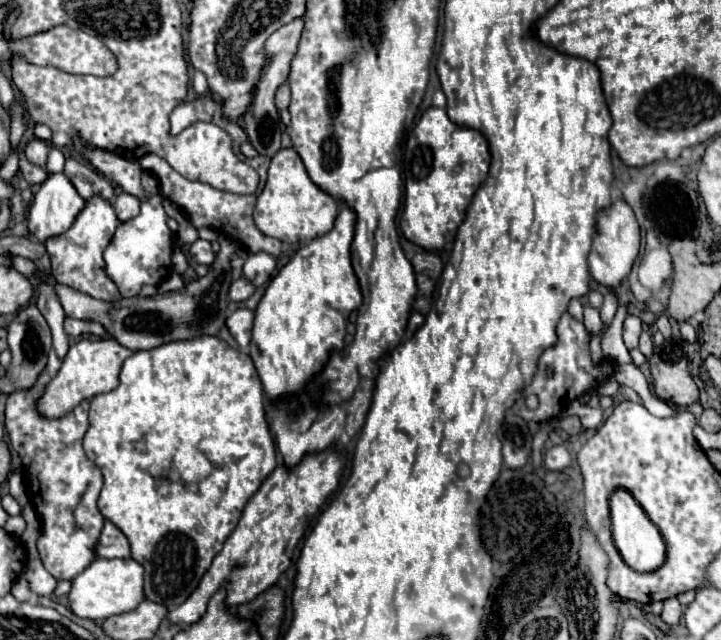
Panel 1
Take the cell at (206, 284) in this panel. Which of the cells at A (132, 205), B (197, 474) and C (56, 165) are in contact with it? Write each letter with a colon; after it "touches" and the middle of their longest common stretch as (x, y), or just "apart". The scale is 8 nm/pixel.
A: apart
B: touches (176, 340)
C: apart

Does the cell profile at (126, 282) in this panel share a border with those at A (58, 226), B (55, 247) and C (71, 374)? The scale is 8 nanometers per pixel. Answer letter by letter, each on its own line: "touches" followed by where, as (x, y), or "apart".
A: apart
B: touches (104, 263)
C: apart

